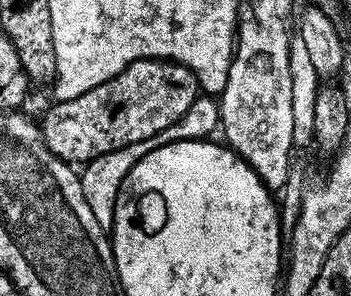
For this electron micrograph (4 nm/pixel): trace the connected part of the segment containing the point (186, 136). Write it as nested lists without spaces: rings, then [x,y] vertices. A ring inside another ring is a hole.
[[[203,93],[193,101],[193,105],[189,105],[189,113],[185,113],[185,117],[181,117],[181,121],[169,125],[169,129],[161,129],[161,133],[157,133],[153,137],[145,137],[145,141],[133,141],[133,145],[125,145],[125,149],[117,149],[113,153],[92,159],[82,168],[79,180],[81,189],[85,193],[85,201],[89,201],[89,209],[93,212],[93,217],[97,217],[97,225],[101,225],[104,229],[110,229],[113,225],[115,198],[119,192],[121,181],[125,181],[129,169],[133,169],[133,165],[137,165],[137,161],[141,161],[141,157],[145,157],[145,153],[153,153],[153,149],[161,149],[161,145],[169,145],[177,141],[207,139],[214,136],[211,134],[214,131],[216,134],[220,127],[219,104],[212,96]]]

